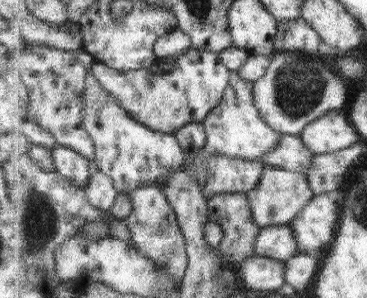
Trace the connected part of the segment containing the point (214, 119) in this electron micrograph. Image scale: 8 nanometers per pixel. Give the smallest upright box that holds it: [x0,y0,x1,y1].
[201,71,285,160]

